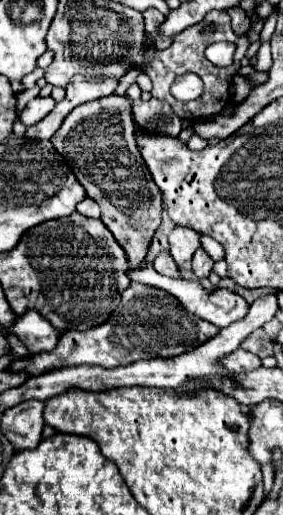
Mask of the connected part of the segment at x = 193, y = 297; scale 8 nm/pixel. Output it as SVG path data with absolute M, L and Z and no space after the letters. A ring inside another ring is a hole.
M146 262L140 264L140 268L136 268L136 270L128 270L128 276L130 276L134 282L152 284L152 286L156 286L156 288L162 288L162 290L170 292L170 294L176 296L190 312L194 312L196 316L200 316L200 318L212 322L212 324L218 326L218 328L226 328L226 326L230 326L232 322L242 320L242 318L248 314L248 308L250 308L248 302L246 302L242 296L238 296L238 294L234 294L234 292L230 292L230 290L222 290L222 288L218 288L218 290L204 290L198 280L186 280L186 278L174 280L174 278L160 276L160 274L158 274L152 266L148 266Z

